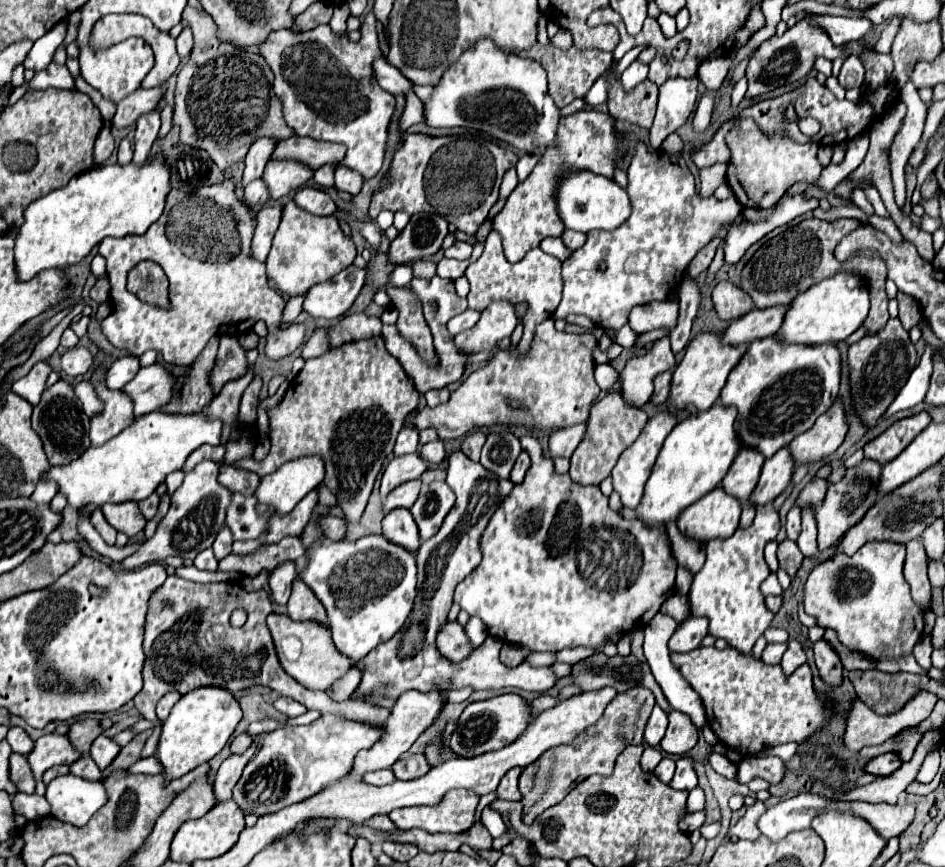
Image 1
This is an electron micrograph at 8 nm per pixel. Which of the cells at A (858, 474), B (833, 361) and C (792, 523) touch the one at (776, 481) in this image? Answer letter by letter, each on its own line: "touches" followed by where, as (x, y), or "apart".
A: apart
B: touches (778, 451)
C: apart

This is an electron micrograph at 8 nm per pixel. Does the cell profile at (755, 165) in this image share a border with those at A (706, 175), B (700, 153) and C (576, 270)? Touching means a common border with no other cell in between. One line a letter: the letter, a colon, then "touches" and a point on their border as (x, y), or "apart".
A: touches (724, 173)
B: touches (726, 143)
C: touches (737, 200)

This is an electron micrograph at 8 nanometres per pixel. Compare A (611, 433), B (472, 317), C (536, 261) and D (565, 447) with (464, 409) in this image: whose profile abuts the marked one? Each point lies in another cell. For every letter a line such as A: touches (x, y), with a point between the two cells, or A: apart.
A: touches (590, 410)
B: apart
C: touches (532, 338)
D: touches (567, 426)

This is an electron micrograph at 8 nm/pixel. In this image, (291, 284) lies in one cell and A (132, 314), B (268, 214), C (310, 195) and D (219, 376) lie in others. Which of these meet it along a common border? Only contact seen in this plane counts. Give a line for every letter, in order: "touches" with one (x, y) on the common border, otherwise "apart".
A: touches (266, 271)
B: touches (274, 235)
C: touches (309, 211)
D: apart

